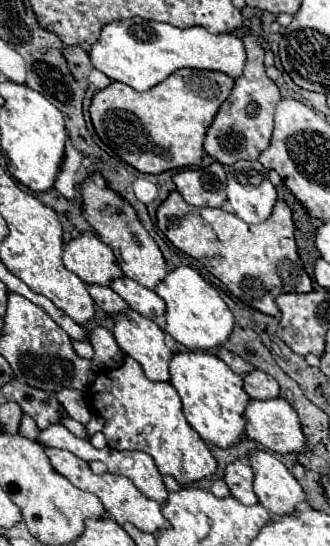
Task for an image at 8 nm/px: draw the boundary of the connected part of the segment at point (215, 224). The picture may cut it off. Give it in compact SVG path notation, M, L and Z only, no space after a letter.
M228 174L226 191L227 199L221 208L196 208L186 204L178 192L170 192L156 212L156 224L178 250L200 260L206 270L212 272L246 306L270 316L280 316L276 306L278 294L312 290L310 276L306 274L296 250L292 212L284 200L278 200L272 216L266 222L252 226L240 220L228 202Z

